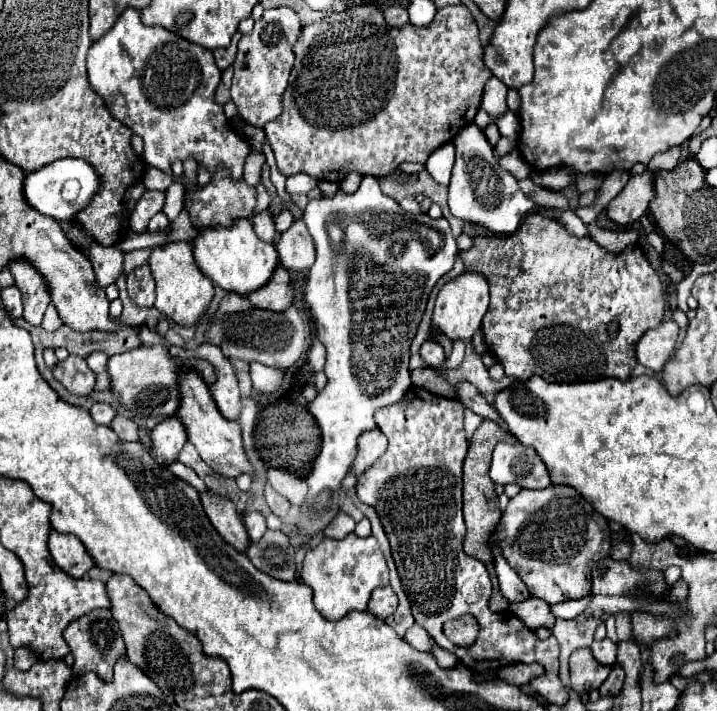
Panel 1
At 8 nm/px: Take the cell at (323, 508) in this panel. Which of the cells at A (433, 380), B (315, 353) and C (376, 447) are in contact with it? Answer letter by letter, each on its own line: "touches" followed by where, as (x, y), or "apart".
A: touches (410, 377)
B: touches (325, 350)
C: touches (356, 446)

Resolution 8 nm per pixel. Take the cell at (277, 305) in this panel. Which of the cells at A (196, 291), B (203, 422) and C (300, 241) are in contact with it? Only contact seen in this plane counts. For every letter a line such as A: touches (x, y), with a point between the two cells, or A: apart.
A: apart
B: apart
C: touches (285, 267)

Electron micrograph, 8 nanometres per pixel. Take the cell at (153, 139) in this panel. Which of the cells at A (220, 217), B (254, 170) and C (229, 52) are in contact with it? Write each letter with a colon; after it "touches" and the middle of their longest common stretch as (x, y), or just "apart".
A: touches (229, 171)
B: touches (244, 161)
C: touches (215, 61)

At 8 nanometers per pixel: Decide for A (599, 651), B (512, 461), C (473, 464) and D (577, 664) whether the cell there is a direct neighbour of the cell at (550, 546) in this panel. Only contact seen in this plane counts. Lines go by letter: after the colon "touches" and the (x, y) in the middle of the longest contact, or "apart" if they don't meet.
A: apart
B: touches (537, 488)
C: touches (495, 526)
D: apart

